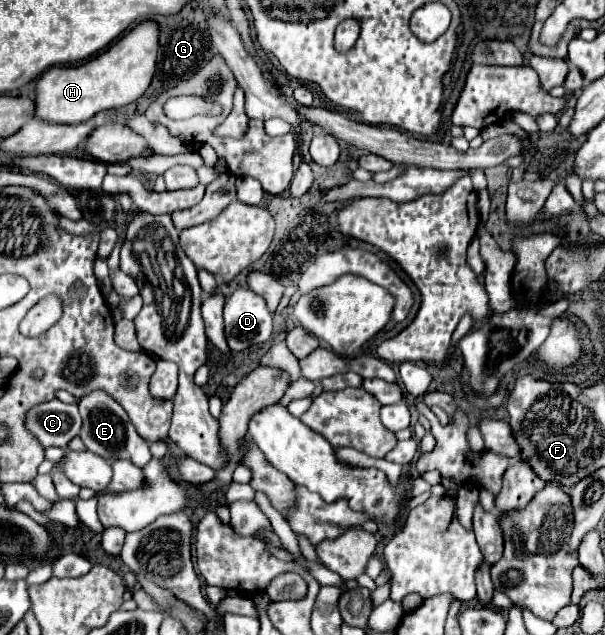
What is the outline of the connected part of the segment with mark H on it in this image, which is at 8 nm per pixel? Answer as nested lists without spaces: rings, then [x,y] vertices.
[[[142,21],[128,31],[120,41],[108,47],[102,55],[70,67],[50,67],[36,85],[36,117],[54,123],[84,123],[98,111],[124,107],[138,101],[150,87],[156,75],[160,47],[160,25],[156,21]]]

